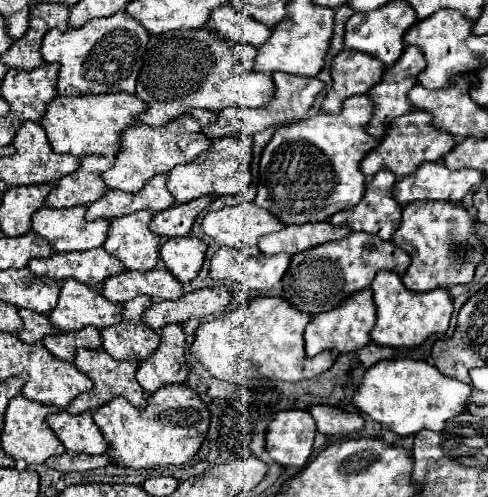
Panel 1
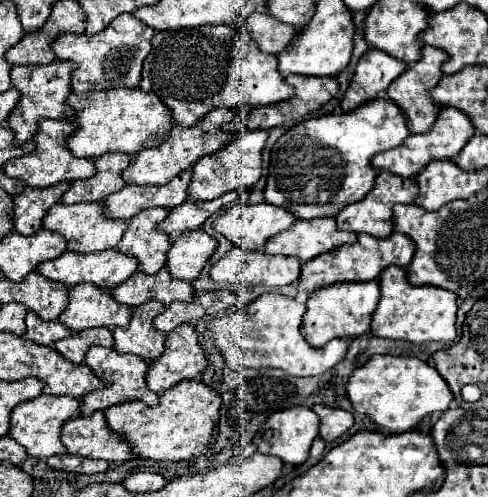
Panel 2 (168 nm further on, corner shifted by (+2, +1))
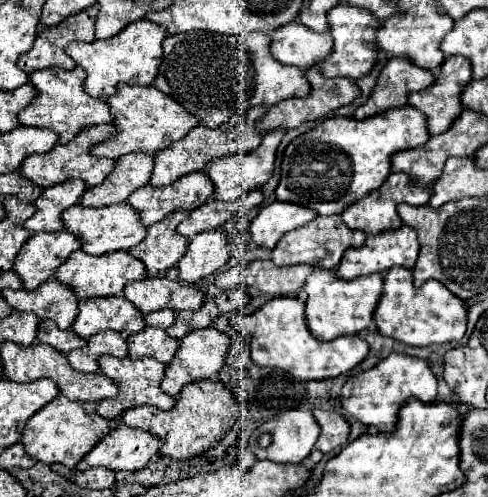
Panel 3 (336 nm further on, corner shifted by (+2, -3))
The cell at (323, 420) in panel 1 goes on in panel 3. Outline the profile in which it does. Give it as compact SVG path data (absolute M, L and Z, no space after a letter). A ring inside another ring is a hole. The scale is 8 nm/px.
M314 409L312 415L322 427L322 433L316 441L316 449L320 449L322 453L330 453L348 441L350 425L342 415L338 415L336 411L322 411L322 409Z

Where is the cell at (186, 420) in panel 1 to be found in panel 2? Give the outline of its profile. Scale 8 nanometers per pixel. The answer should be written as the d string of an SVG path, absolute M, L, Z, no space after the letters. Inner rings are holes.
M180 381L160 395L156 407L130 401L104 411L108 427L118 433L138 457L154 461L186 461L206 453L220 419L220 397L200 381Z

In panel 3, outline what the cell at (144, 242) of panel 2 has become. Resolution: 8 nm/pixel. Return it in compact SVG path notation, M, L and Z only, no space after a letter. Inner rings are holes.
M176 211L162 221L148 227L146 239L130 249L130 255L146 265L150 277L162 277L166 269L174 267L188 249L188 239L176 227L188 217L188 211Z

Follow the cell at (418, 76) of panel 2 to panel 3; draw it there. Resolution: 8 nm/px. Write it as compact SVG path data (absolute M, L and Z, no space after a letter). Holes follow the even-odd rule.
M448 57L440 71L436 73L436 83L424 91L418 91L418 93L412 93L410 95L410 105L416 107L418 111L422 111L426 117L428 117L428 129L432 135L440 135L444 131L450 129L450 125L454 123L454 119L462 113L462 87L466 87L466 83L472 81L472 67L470 67L470 61L466 57Z

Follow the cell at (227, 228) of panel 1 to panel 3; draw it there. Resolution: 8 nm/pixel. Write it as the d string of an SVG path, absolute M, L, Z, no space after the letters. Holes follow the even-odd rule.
M274 201L260 209L260 213L250 221L252 241L264 249L274 249L280 237L292 229L298 229L316 219L314 211L298 207L298 203Z

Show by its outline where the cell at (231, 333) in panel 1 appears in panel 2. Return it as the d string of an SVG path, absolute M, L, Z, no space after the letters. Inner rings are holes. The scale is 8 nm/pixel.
M264 293L254 299L246 309L224 313L212 321L208 321L206 337L218 347L224 357L226 367L242 369L242 367L274 367L282 369L288 375L294 373L326 373L336 363L340 363L346 355L348 343L344 339L332 339L326 347L314 349L306 343L300 333L302 315L306 313L304 303L298 303L292 297Z

